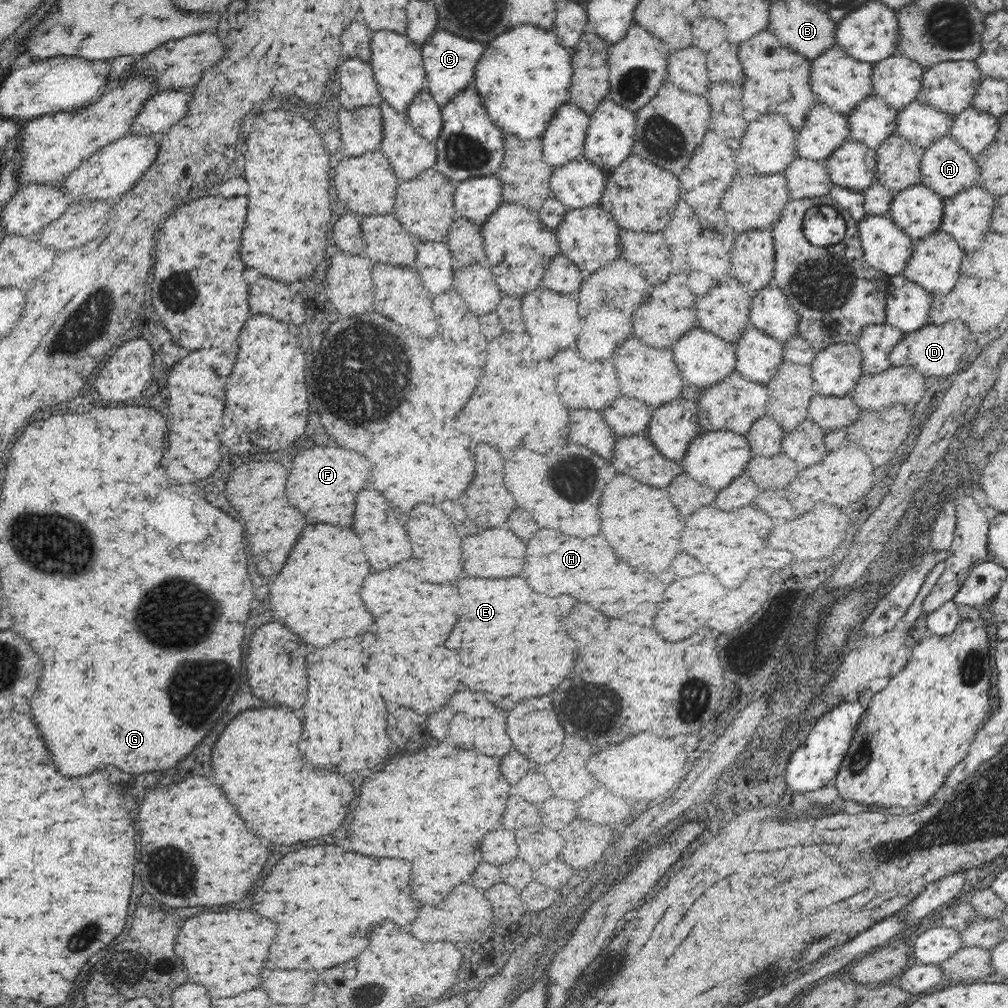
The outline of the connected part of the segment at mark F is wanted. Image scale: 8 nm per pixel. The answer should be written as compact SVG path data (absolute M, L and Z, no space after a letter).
M322 446L318 450L308 450L302 456L294 458L288 476L288 500L294 508L304 512L308 518L328 524L342 524L352 526L354 518L354 498L360 490L364 490L368 480L368 460L344 448Z

